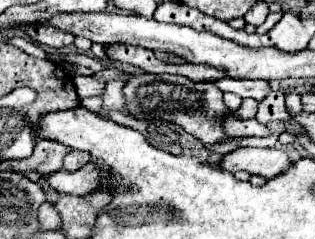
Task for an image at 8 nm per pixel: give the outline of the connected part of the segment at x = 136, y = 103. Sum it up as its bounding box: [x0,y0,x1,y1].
[124,74,258,146]

